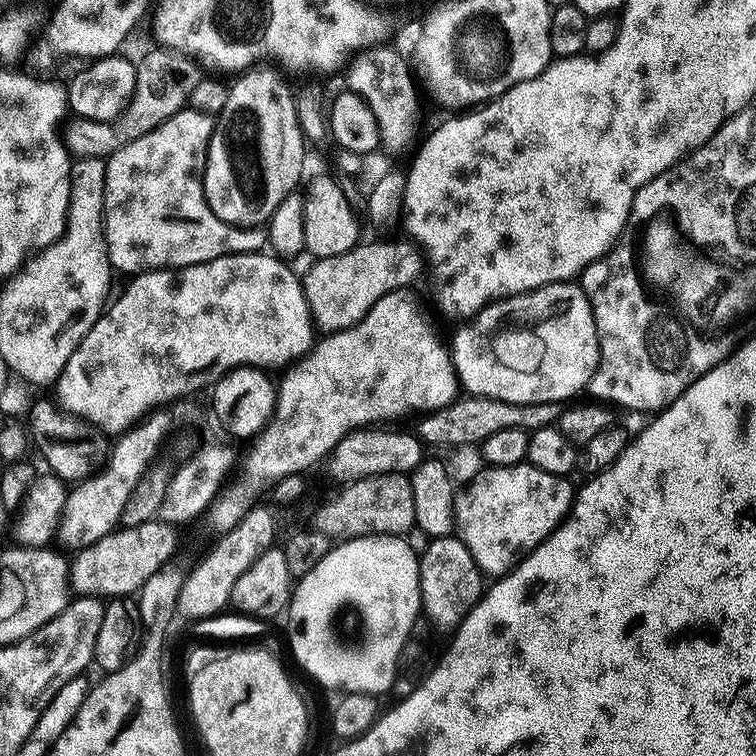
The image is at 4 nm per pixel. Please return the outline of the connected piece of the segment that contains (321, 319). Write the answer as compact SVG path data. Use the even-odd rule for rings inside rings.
M361 242L346 254L317 259L316 265L302 276L315 327L320 330L325 328L323 331L328 334L351 328L376 305L378 298L387 292L403 289L404 279L418 279L420 272L412 265L413 245L408 244Z

